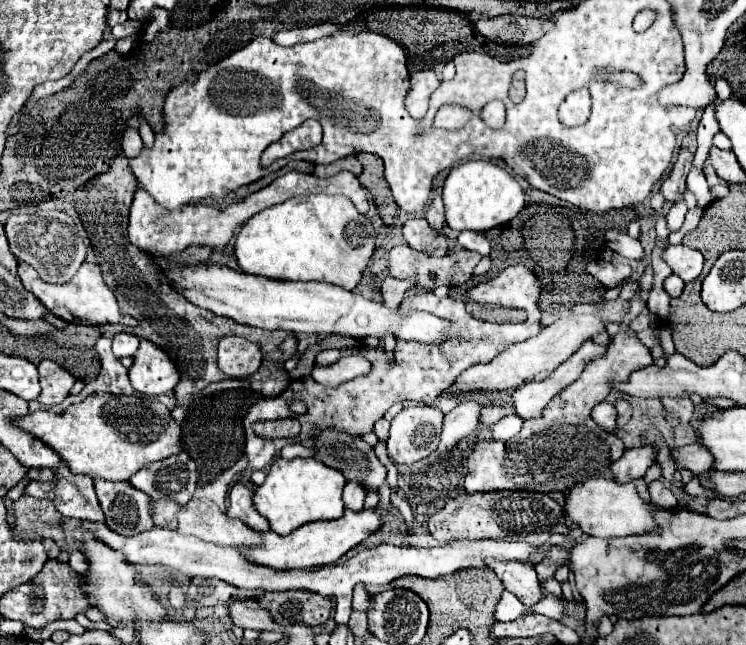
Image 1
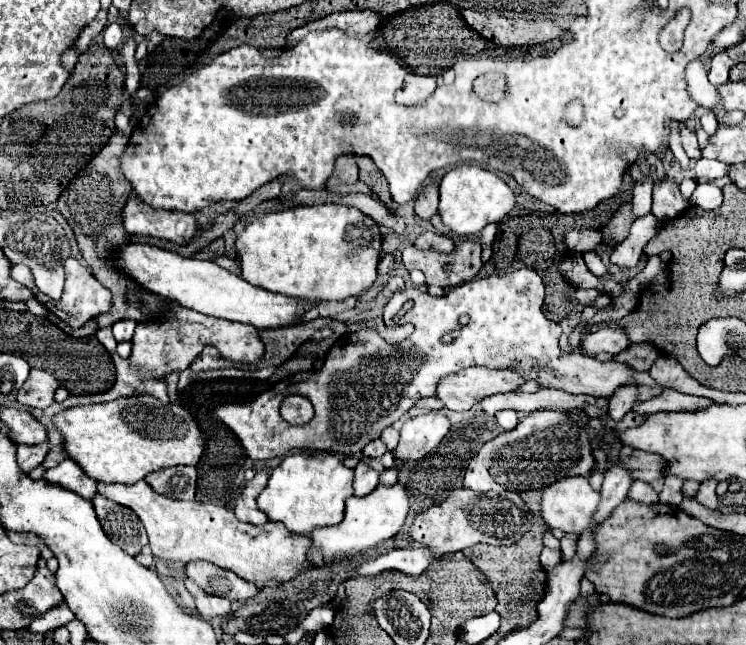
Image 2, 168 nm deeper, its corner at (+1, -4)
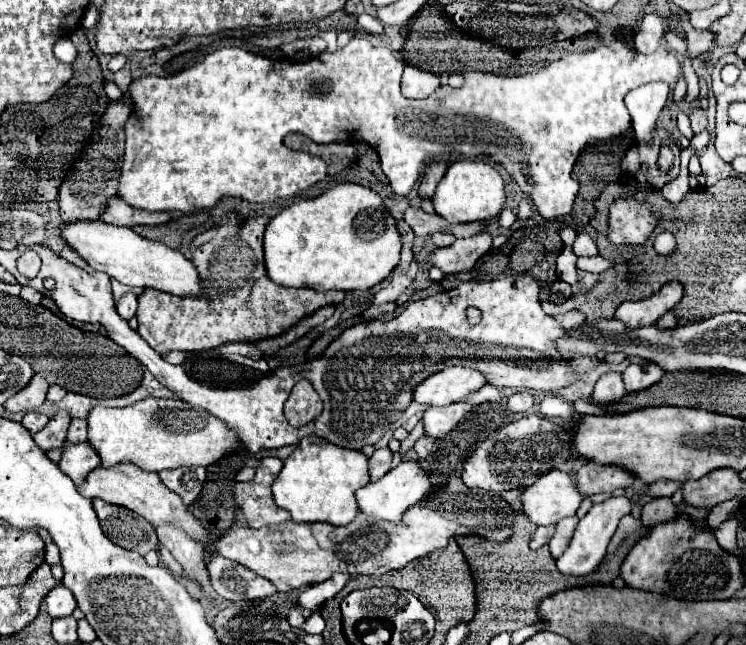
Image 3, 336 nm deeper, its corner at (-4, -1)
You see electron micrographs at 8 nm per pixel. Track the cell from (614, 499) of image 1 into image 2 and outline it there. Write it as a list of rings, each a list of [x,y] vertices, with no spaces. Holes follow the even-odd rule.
[[[567,476],[561,478],[541,492],[541,518],[549,528],[561,528],[563,532],[581,534],[585,528],[593,526],[593,512],[599,502],[599,492],[595,492],[587,478],[583,476]]]

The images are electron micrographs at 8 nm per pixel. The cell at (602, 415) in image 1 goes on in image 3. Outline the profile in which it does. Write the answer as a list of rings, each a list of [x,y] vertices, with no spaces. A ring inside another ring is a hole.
[[[630,363],[626,367],[626,371],[622,373],[622,379],[624,379],[624,385],[626,385],[626,393],[638,393],[642,389],[648,389],[650,385],[656,385],[658,379],[662,379],[664,371],[658,367],[658,365],[634,365]]]

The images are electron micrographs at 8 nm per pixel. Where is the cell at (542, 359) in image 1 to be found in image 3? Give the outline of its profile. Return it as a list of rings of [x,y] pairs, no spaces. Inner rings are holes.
[[[446,367],[444,371],[438,371],[430,375],[428,379],[414,389],[414,399],[418,403],[428,403],[428,405],[450,405],[458,401],[466,401],[470,393],[476,393],[488,385],[486,377],[478,373],[476,369],[466,369],[466,367]]]

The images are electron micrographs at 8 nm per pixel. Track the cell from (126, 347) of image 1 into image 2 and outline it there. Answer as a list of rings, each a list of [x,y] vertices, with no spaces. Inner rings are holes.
[[[119,320],[113,324],[113,334],[115,334],[115,340],[121,342],[121,340],[131,340],[133,338],[133,332],[135,332],[135,320]]]

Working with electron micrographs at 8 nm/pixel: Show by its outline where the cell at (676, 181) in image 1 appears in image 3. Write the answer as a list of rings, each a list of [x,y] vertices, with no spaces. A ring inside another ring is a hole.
[[[704,109],[690,111],[690,121],[692,121],[692,131],[694,131],[694,135],[702,133],[702,131],[706,129],[706,111],[704,111]]]

